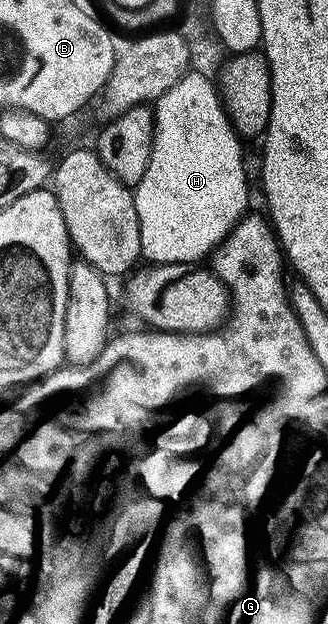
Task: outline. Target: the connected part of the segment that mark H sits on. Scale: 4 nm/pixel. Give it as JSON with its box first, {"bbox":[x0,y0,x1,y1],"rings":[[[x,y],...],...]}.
{"bbox":[133,71,249,265],"rings":[[[194,71],[184,73],[175,83],[175,87],[167,87],[163,96],[158,97],[153,109],[155,115],[155,131],[153,132],[153,150],[151,159],[147,163],[147,171],[143,179],[135,187],[133,198],[135,199],[135,211],[139,215],[139,235],[141,236],[141,255],[146,262],[159,265],[188,265],[190,263],[200,262],[208,258],[213,250],[220,245],[242,217],[246,216],[249,205],[249,181],[245,178],[245,161],[241,158],[242,138],[239,136],[233,124],[229,121],[229,115],[225,112],[225,107],[221,99],[218,86],[214,78],[207,75],[201,75]]]}

